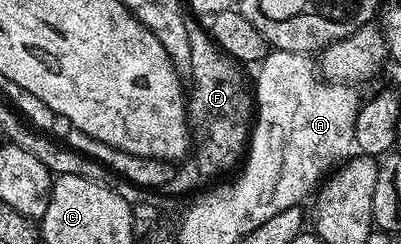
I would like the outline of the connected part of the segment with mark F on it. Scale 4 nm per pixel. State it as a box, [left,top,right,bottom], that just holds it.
[167,17,255,194]

